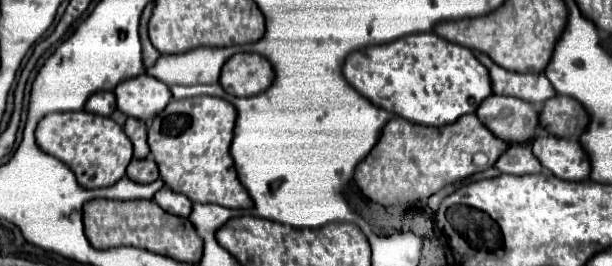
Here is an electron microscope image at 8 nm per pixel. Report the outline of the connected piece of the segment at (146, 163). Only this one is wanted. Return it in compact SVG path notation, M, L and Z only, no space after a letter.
M152 157L132 159L128 169L126 169L126 175L136 183L152 183L152 181L158 179L158 167L156 167Z

